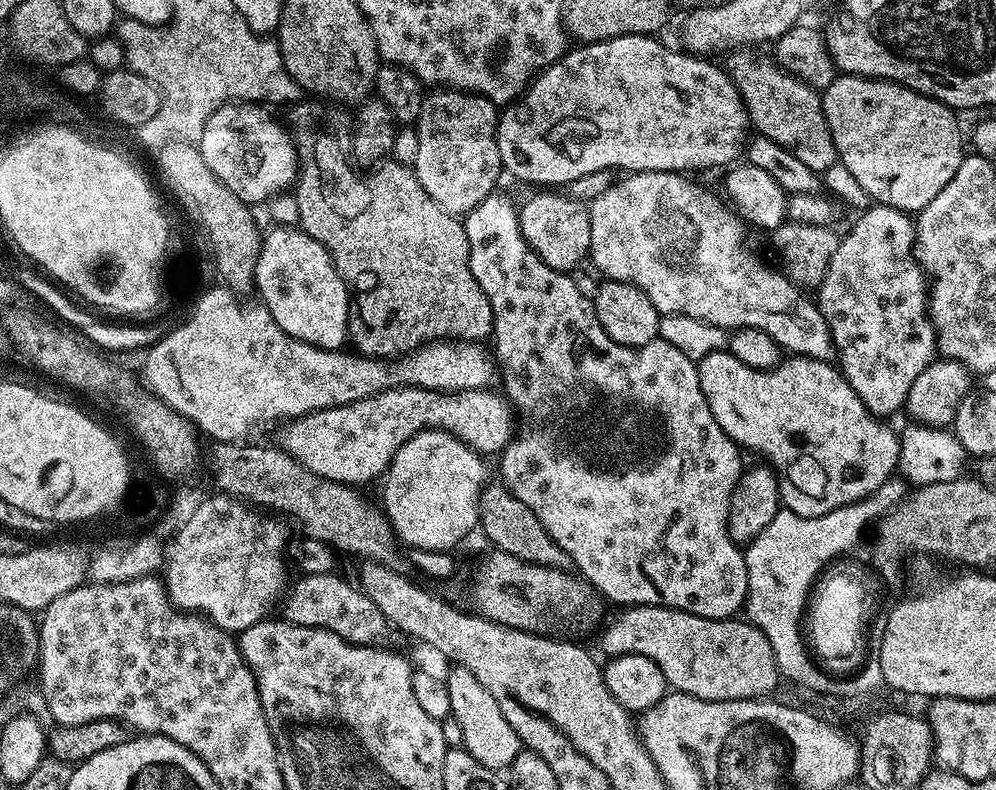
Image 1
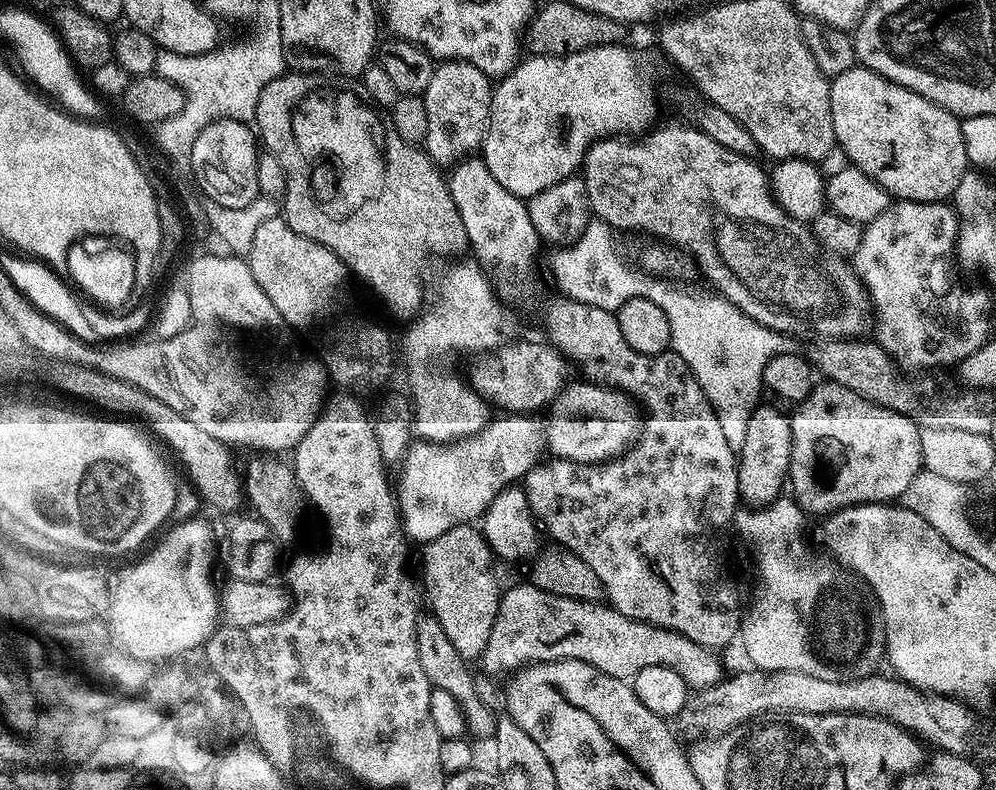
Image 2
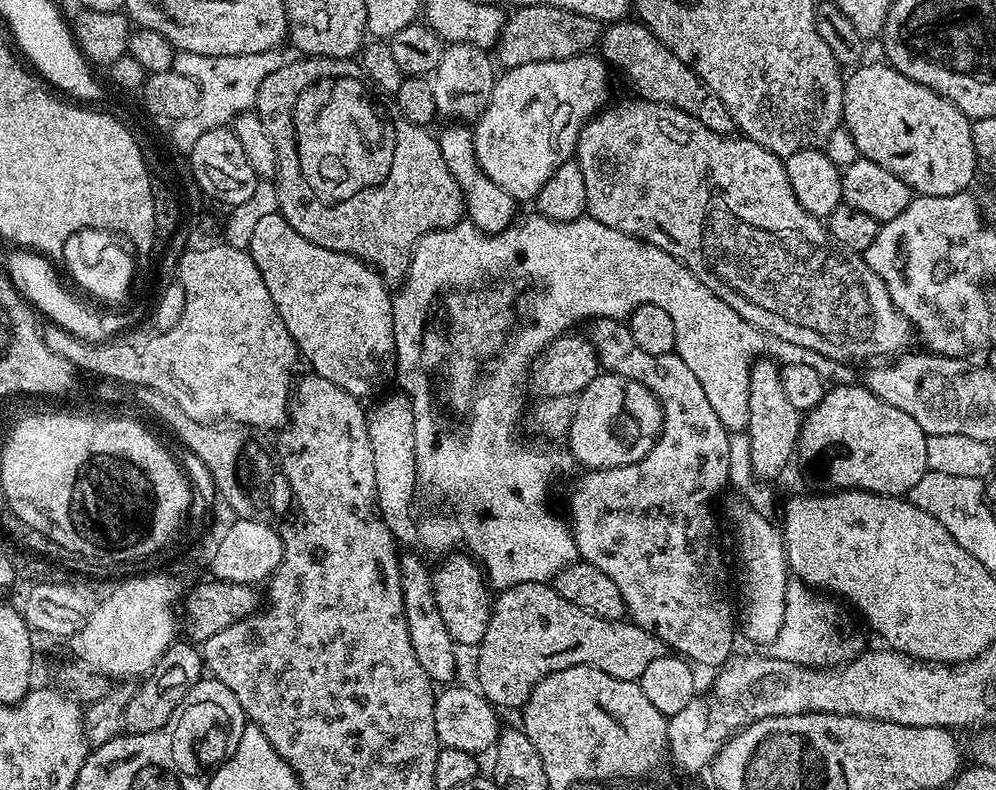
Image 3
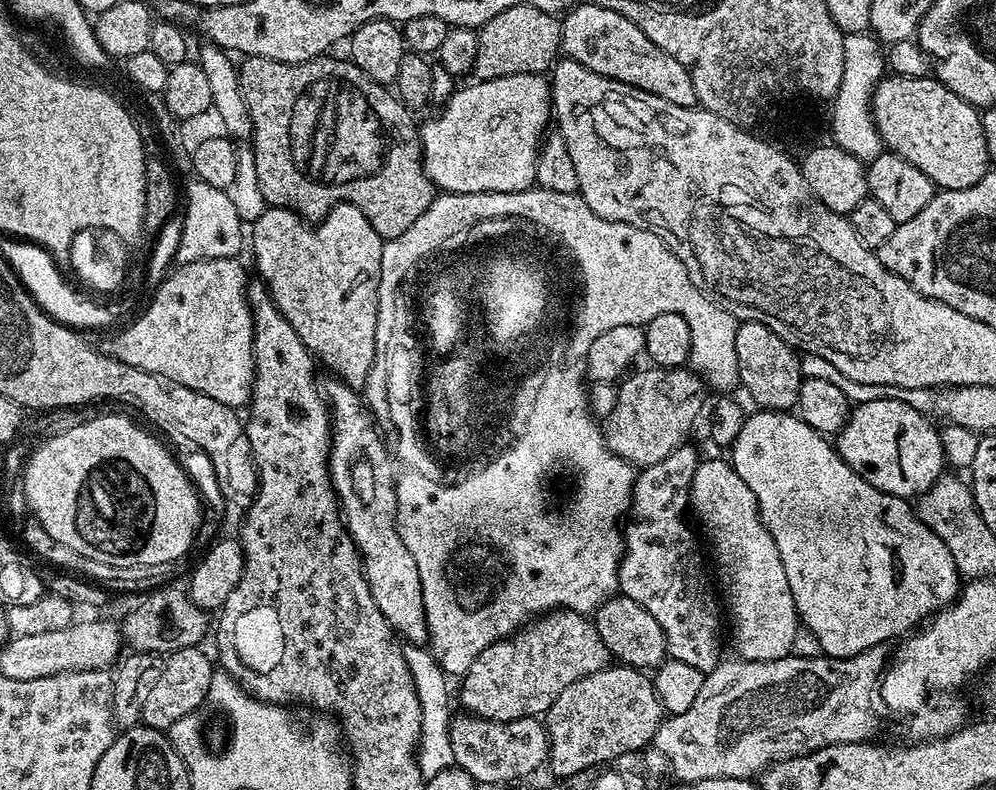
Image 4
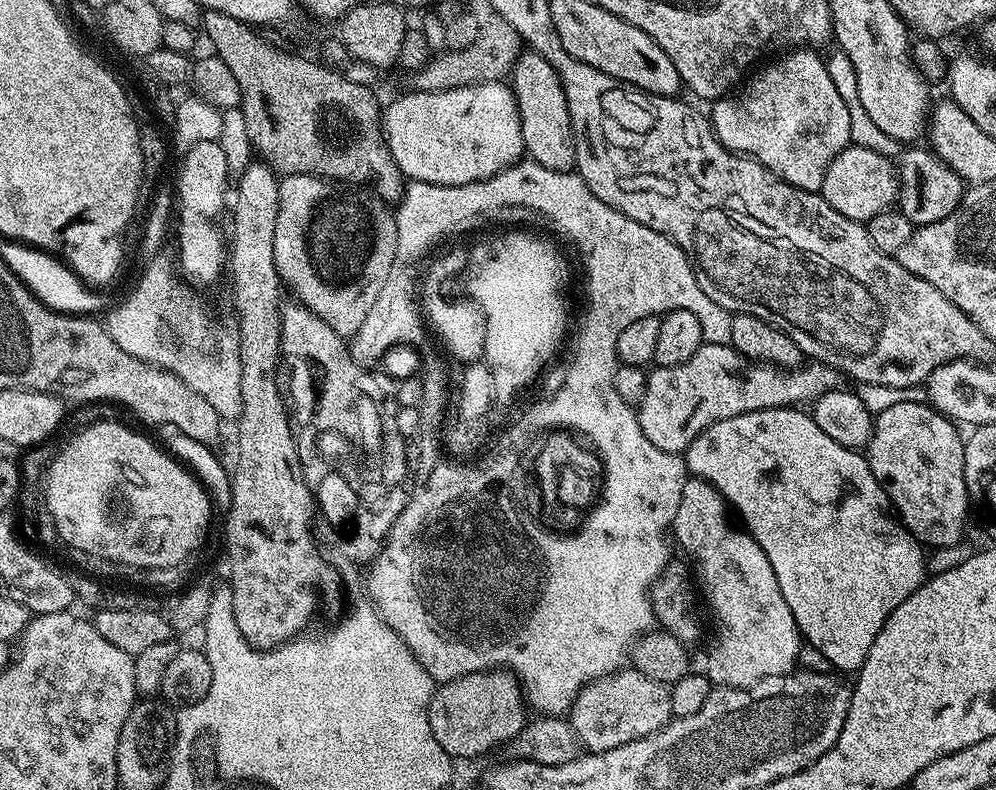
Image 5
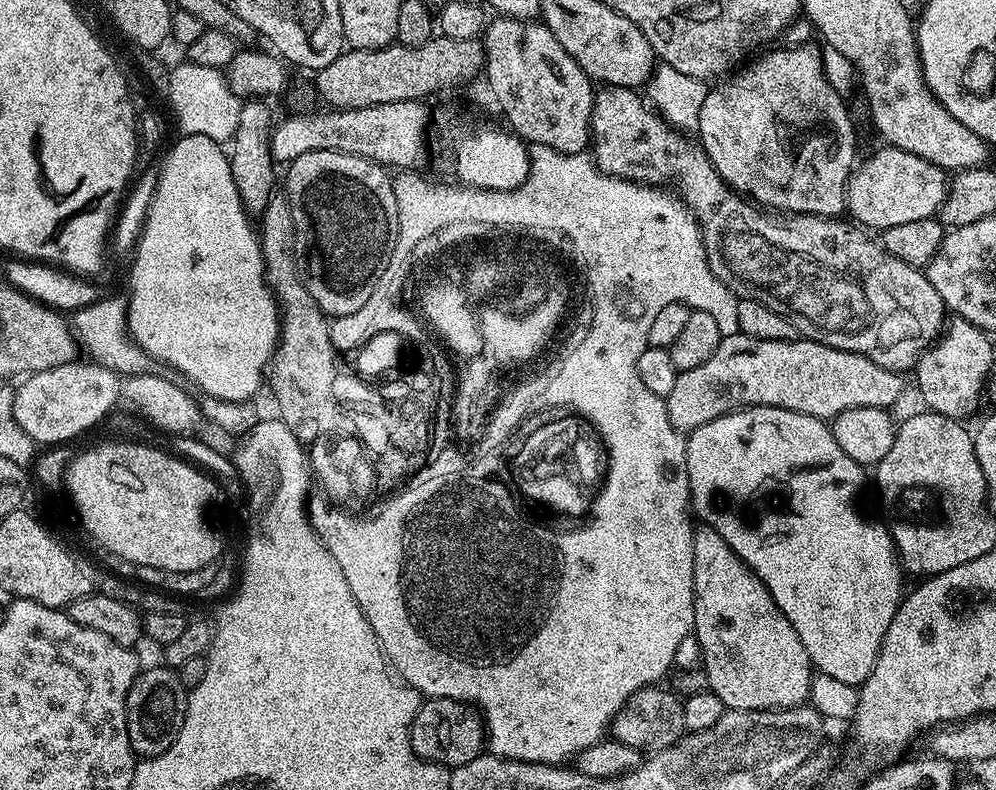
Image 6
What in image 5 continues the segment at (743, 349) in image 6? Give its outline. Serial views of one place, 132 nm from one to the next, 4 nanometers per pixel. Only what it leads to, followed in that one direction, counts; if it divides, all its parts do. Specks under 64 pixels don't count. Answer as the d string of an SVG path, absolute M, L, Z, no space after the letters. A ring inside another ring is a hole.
M704 343L686 362L673 368L653 367L648 372L646 394L639 402L638 415L644 436L658 446L683 453L711 424L759 408L790 408L815 402L819 396L841 387L841 373L827 364L808 362L791 369L776 368L747 360L731 344Z

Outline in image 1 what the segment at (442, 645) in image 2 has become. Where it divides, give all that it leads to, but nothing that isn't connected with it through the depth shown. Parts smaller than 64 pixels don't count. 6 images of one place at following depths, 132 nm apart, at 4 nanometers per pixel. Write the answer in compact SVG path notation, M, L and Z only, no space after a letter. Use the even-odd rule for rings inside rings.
M459 666L449 669L446 679L450 690L450 710L458 726L462 726L462 747L474 758L478 758L482 766L493 770L511 769L514 758L518 758L522 750L522 745L514 726L506 722L502 706L494 702L494 694L490 694L490 690L486 690L486 686L482 686L482 682L478 682L478 678L470 674L470 670Z

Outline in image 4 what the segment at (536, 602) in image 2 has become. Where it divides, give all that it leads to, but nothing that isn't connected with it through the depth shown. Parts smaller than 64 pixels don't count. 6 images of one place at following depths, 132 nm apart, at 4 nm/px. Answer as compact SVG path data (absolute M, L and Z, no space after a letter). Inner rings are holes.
M553 610L537 615L507 640L486 646L463 673L460 700L471 715L487 720L510 722L527 716L540 718L570 682L586 678L609 664L606 642L602 642L602 634L598 634L595 623L587 615Z

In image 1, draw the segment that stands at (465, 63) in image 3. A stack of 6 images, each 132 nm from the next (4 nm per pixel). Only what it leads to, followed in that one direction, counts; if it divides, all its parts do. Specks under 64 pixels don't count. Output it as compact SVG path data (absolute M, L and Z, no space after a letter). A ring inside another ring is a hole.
M447 86L432 90L424 97L422 114L414 125L418 134L418 158L414 171L422 190L442 206L452 216L461 218L468 215L478 202L482 202L491 192L497 191L496 184L502 177L498 142L496 141L497 105L484 96L476 96L473 92L453 90Z

